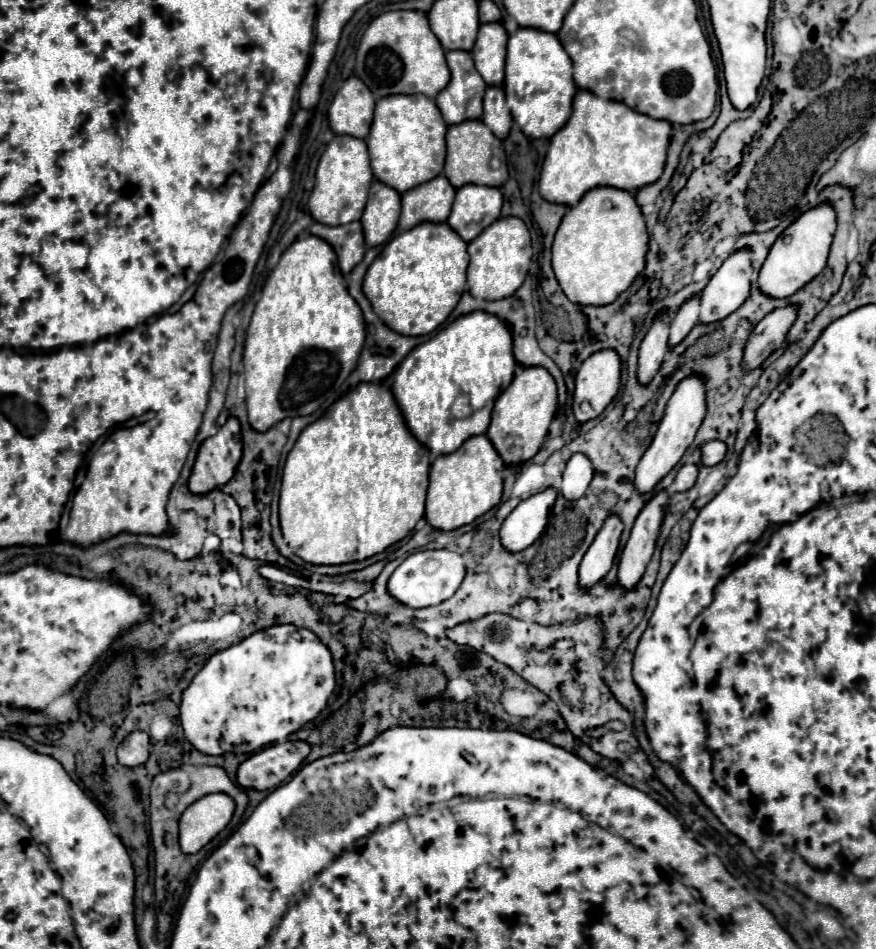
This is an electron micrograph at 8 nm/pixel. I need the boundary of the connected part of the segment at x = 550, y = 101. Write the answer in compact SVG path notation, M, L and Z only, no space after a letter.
M517 28L507 42L507 62L503 81L505 106L513 116L511 128L517 124L525 136L549 138L571 112L571 102L577 92L573 82L571 60L561 46L557 34L537 28Z

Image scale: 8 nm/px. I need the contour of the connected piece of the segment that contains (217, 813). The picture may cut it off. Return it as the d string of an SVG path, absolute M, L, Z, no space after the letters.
M207 794L193 802L179 818L179 844L185 854L201 850L231 820L235 802L229 794Z

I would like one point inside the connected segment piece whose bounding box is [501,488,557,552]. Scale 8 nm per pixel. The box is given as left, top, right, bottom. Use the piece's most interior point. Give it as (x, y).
(524, 525)

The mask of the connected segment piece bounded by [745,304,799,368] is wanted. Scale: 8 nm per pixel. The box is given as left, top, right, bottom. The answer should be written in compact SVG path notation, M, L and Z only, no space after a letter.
M787 304L769 312L749 336L749 344L745 346L745 368L761 366L769 358L769 354L785 342L787 332L797 316L799 304Z

